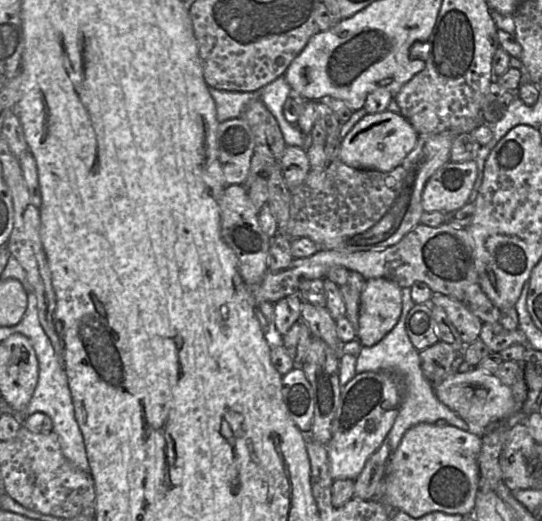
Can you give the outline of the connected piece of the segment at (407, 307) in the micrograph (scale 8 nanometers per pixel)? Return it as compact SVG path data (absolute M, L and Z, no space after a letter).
M411 287L402 288L402 311L397 324L378 343L373 346L362 346L356 361L356 373L365 371L386 371L401 379L403 393L398 414L390 429L386 441L390 447L390 455L398 447L404 433L419 423L453 425L468 430L468 424L453 410L442 403L436 396L432 383L423 375L419 351L411 342L406 330L406 318L415 305L411 297Z

